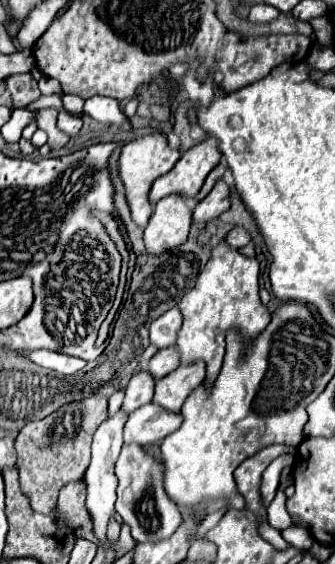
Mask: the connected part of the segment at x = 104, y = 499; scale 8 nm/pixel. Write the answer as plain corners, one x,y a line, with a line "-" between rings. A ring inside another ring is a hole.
120,409
116,415
112,415
110,419
106,419
94,433
94,441
92,441
92,463
90,467
86,469
86,483
88,483
88,497
86,497
86,507
88,507
88,513
92,515
92,521
94,521
94,533
96,537
106,545
106,547
112,547
112,543
106,539
106,525
108,525
108,519
112,517
114,513
114,501
116,501
116,475
114,475
114,463
120,455
120,449
122,449
122,427
126,423
126,417
124,411

